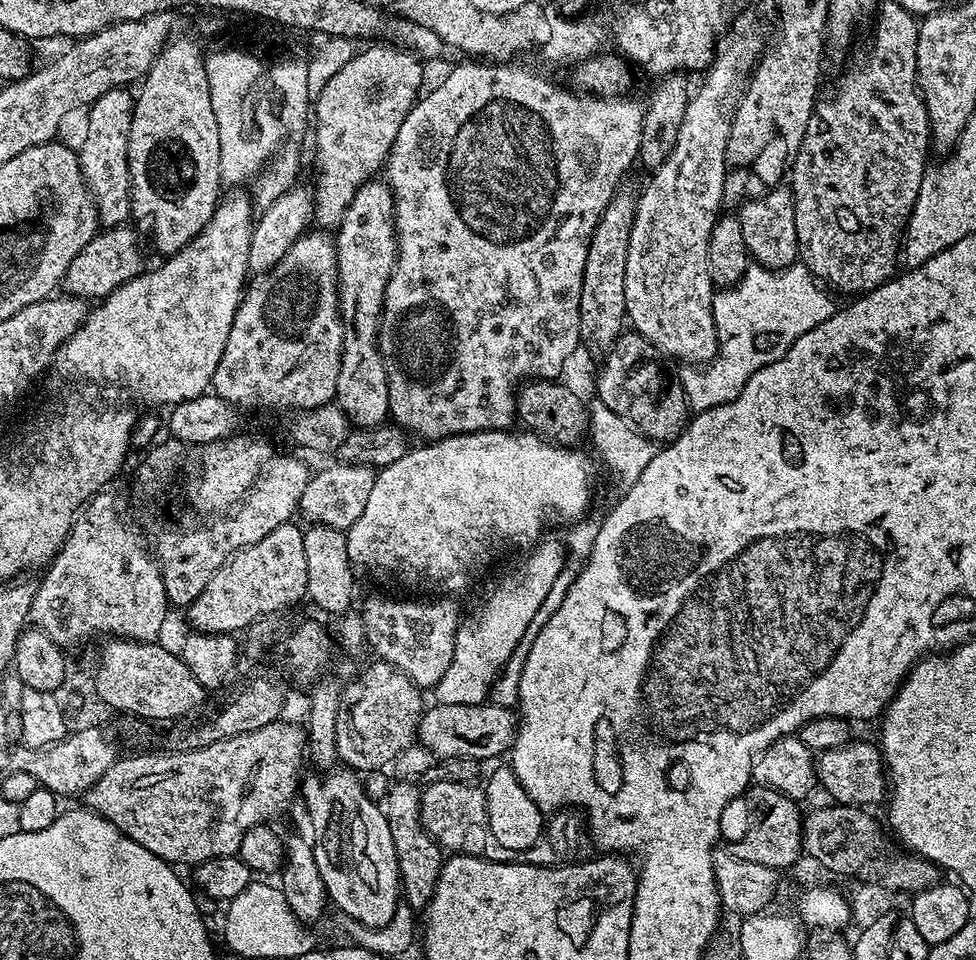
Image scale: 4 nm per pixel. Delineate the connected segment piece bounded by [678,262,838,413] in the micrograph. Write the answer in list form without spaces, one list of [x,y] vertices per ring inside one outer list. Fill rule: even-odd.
[[[755,262],[749,263],[746,274],[736,285],[717,291],[713,295],[712,313],[720,343],[715,358],[703,366],[681,367],[681,372],[678,372],[678,379],[684,388],[689,409],[693,413],[705,412],[714,406],[722,406],[738,398],[738,394],[742,394],[742,386],[750,382],[755,372],[762,370],[770,362],[778,362],[784,357],[786,350],[790,350],[790,346],[794,346],[794,342],[798,342],[798,338],[806,334],[806,330],[814,330],[814,326],[826,322],[833,316],[838,304],[831,298],[833,299],[804,264],[797,262],[789,268],[773,270]]]

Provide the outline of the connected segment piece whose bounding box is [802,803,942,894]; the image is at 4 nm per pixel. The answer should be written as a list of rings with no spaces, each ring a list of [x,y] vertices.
[[[834,803],[826,809],[811,809],[811,811],[803,817],[803,851],[810,855],[811,858],[816,858],[819,862],[822,862],[822,865],[824,865],[826,870],[831,872],[833,877],[850,876],[849,878],[853,881],[868,881],[870,883],[880,884],[885,887],[886,890],[915,894],[926,890],[930,886],[941,883],[942,870],[938,865],[927,860],[925,856],[913,854],[893,843],[889,833],[885,831],[882,824],[882,829],[880,829],[879,822],[876,821],[870,813],[871,811],[858,808],[854,804]]]

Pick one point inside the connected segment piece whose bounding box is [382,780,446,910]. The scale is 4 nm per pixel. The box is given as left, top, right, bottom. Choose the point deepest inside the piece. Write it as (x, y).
(420, 859)

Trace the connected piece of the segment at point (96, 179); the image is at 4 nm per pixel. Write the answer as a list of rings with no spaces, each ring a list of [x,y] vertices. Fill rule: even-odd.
[[[127,87],[111,88],[87,109],[88,125],[84,128],[84,141],[78,147],[82,178],[86,182],[92,201],[96,203],[96,216],[105,229],[119,228],[129,223],[132,214],[132,183],[128,165],[128,135],[132,121],[134,96]]]

